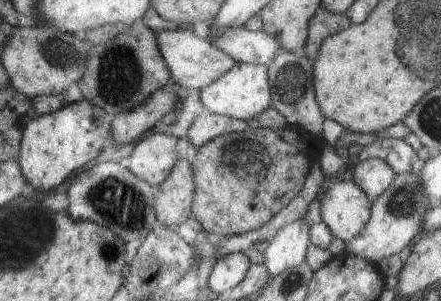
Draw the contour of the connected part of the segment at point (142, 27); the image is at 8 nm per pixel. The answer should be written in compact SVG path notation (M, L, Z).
M137 18L129 27L105 24L93 28L85 32L84 40L92 46L87 54L84 74L77 84L87 101L107 113L119 115L132 110L135 106L141 105L153 92L168 88L171 84L171 74L157 47L155 32L143 22L143 18Z

